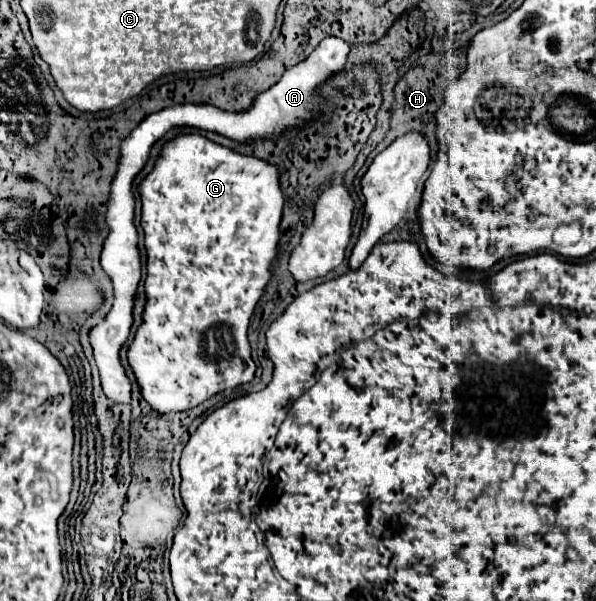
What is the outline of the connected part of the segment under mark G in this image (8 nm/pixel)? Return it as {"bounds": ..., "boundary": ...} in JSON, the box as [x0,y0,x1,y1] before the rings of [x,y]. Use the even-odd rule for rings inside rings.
{"bounds":[128,135,284,413],"boundary":[[[178,135],[174,141],[166,143],[162,149],[160,159],[156,161],[152,173],[140,183],[140,197],[142,197],[142,229],[146,235],[146,249],[148,249],[148,265],[146,265],[146,311],[144,311],[144,323],[138,327],[136,337],[130,345],[128,351],[128,363],[134,369],[134,375],[142,387],[144,399],[150,403],[150,407],[158,413],[170,413],[170,411],[186,411],[202,401],[210,399],[212,395],[224,391],[224,389],[234,389],[242,383],[250,383],[254,379],[256,365],[252,361],[252,351],[248,343],[248,321],[254,313],[254,307],[258,299],[264,293],[264,287],[270,279],[270,265],[276,257],[276,245],[280,239],[280,221],[282,221],[282,207],[284,207],[284,197],[280,191],[278,183],[278,167],[276,165],[266,165],[260,159],[254,157],[244,157],[228,147],[216,145],[208,141],[202,135]]]}

